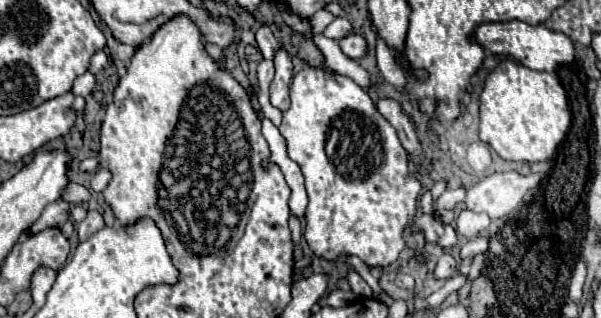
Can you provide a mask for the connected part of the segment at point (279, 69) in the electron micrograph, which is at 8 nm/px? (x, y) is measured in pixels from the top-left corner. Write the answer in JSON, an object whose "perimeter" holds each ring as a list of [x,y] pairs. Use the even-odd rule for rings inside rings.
{"perimeter":[[[280,48],[274,56],[276,74],[270,84],[270,102],[278,110],[288,110],[290,104],[290,80],[292,80],[292,62],[284,48]]]}

